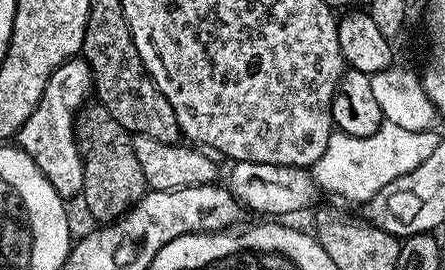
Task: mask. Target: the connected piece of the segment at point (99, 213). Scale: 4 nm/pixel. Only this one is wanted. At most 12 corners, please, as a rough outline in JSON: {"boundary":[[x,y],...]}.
{"boundary":[[101,104],[78,111],[81,201],[117,222],[148,189],[133,137]]}

